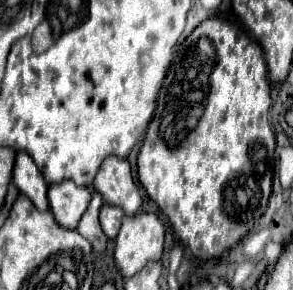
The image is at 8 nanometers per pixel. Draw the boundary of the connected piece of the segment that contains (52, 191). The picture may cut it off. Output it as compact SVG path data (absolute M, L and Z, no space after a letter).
M59 182L49 186L47 198L57 224L65 228L77 228L77 222L89 206L91 192L89 188L79 188L75 182Z

